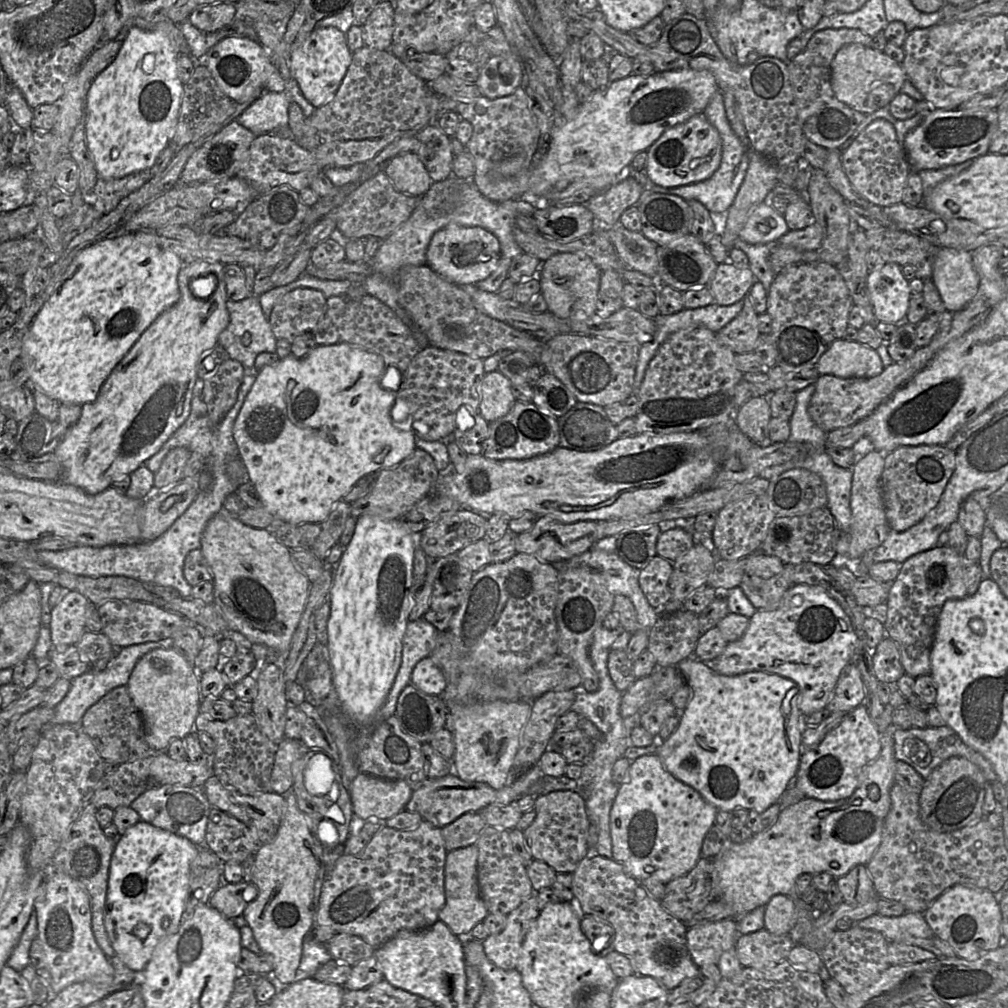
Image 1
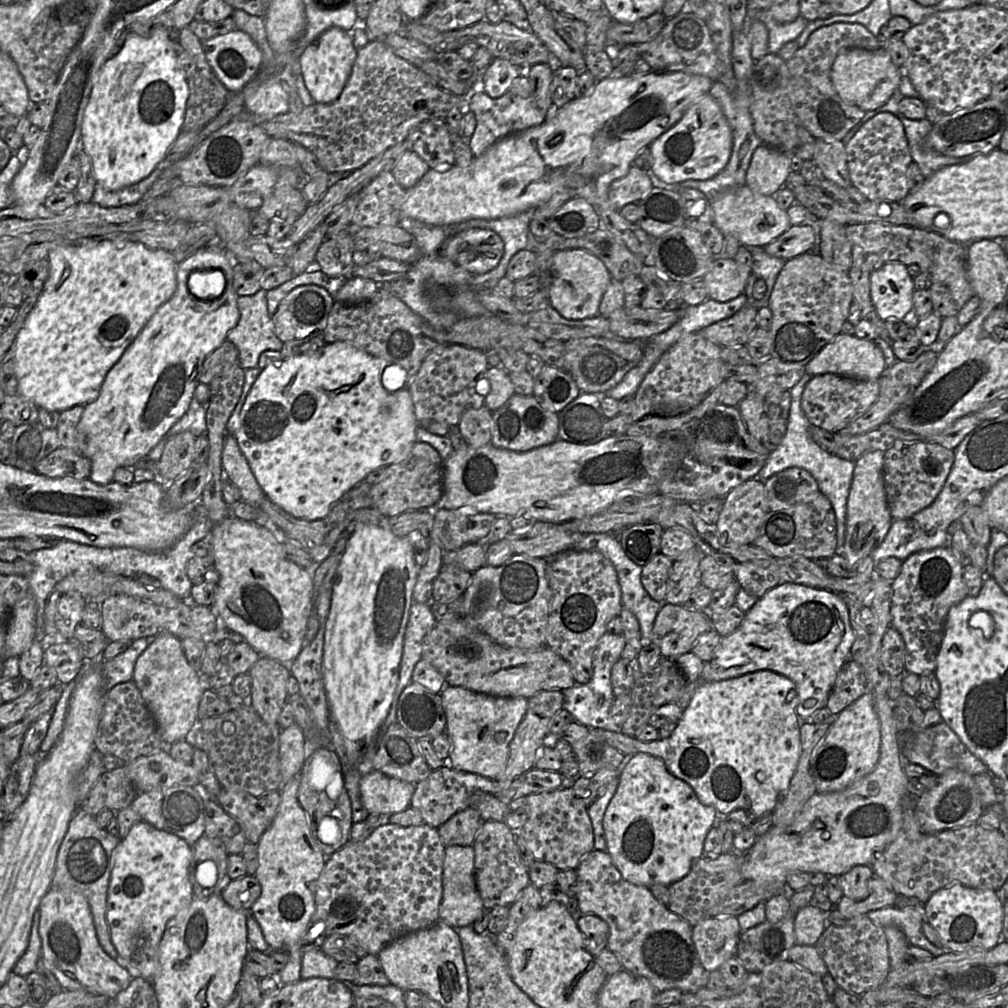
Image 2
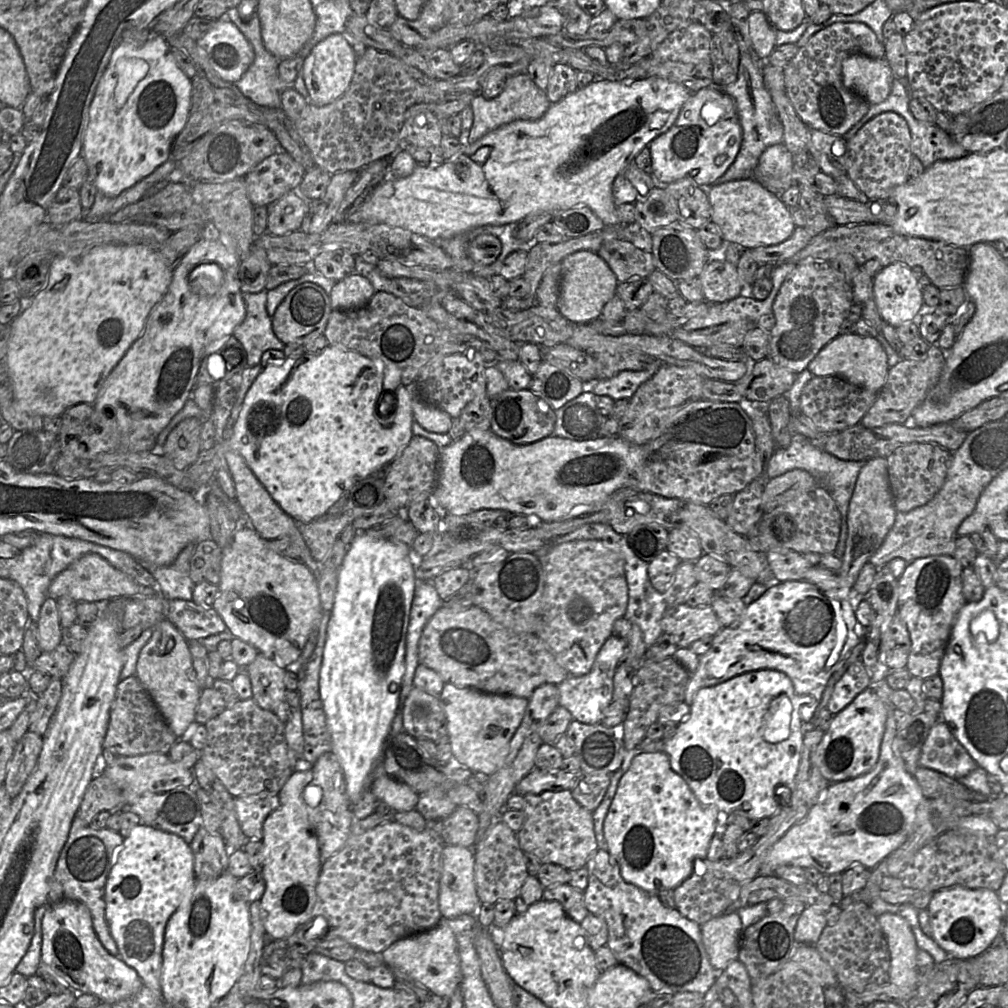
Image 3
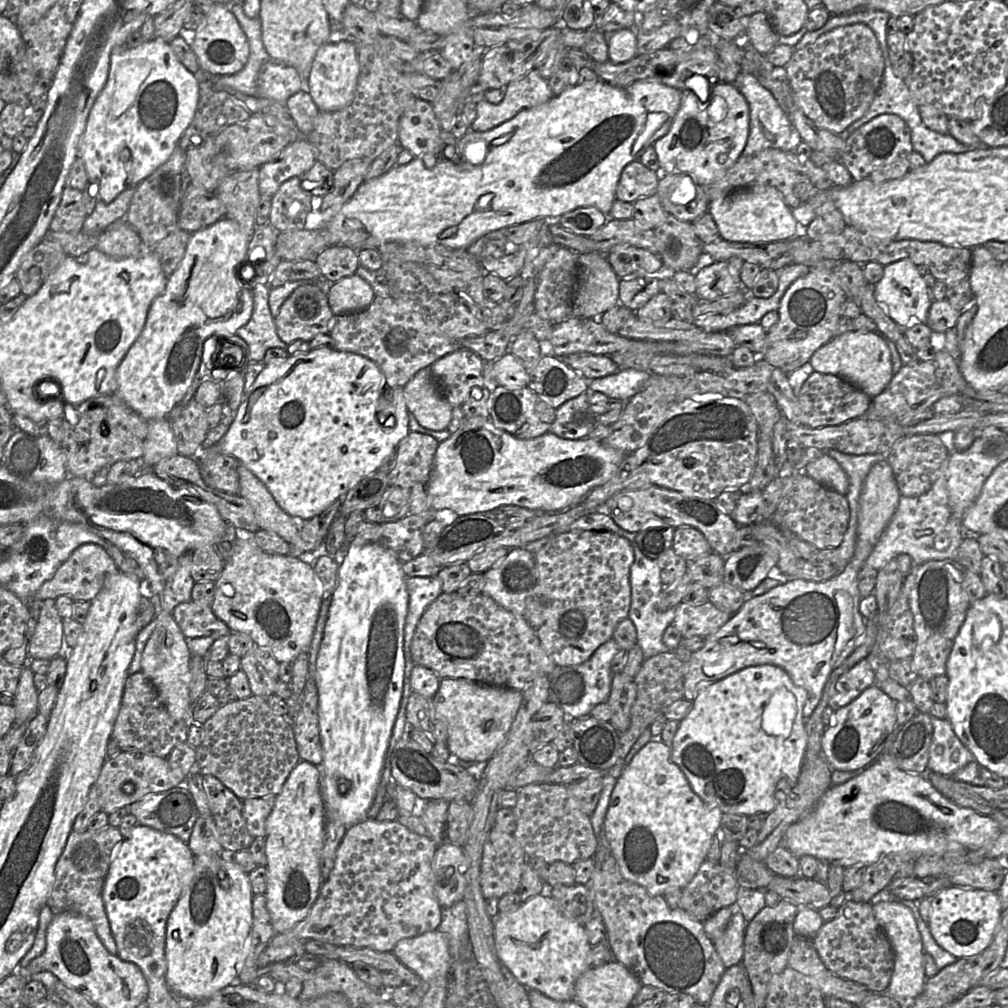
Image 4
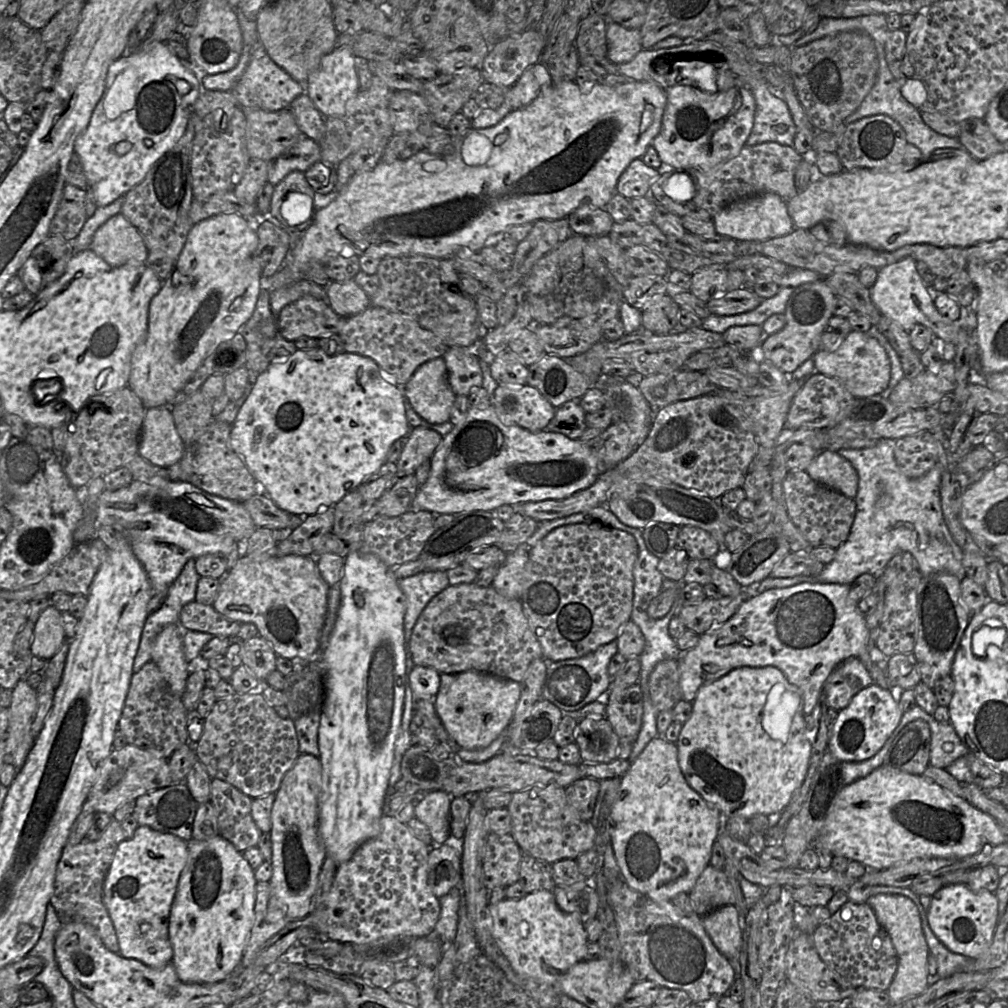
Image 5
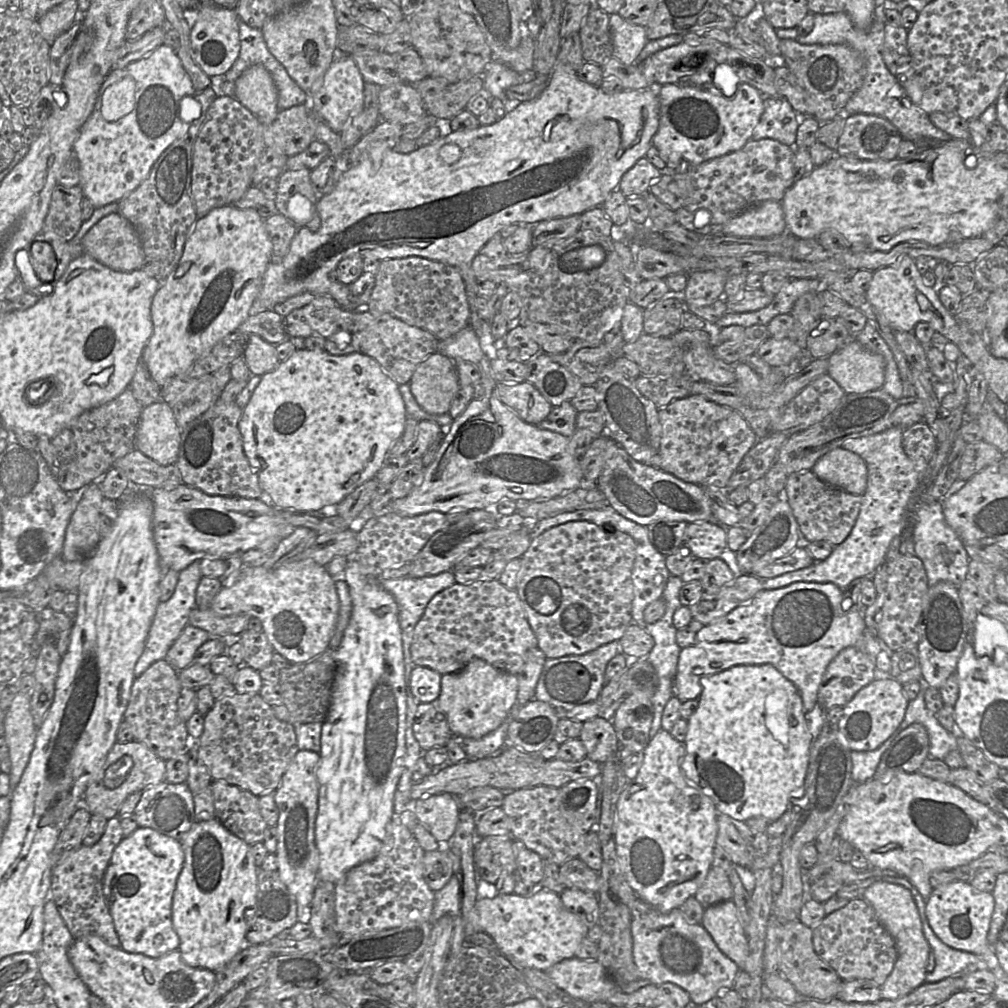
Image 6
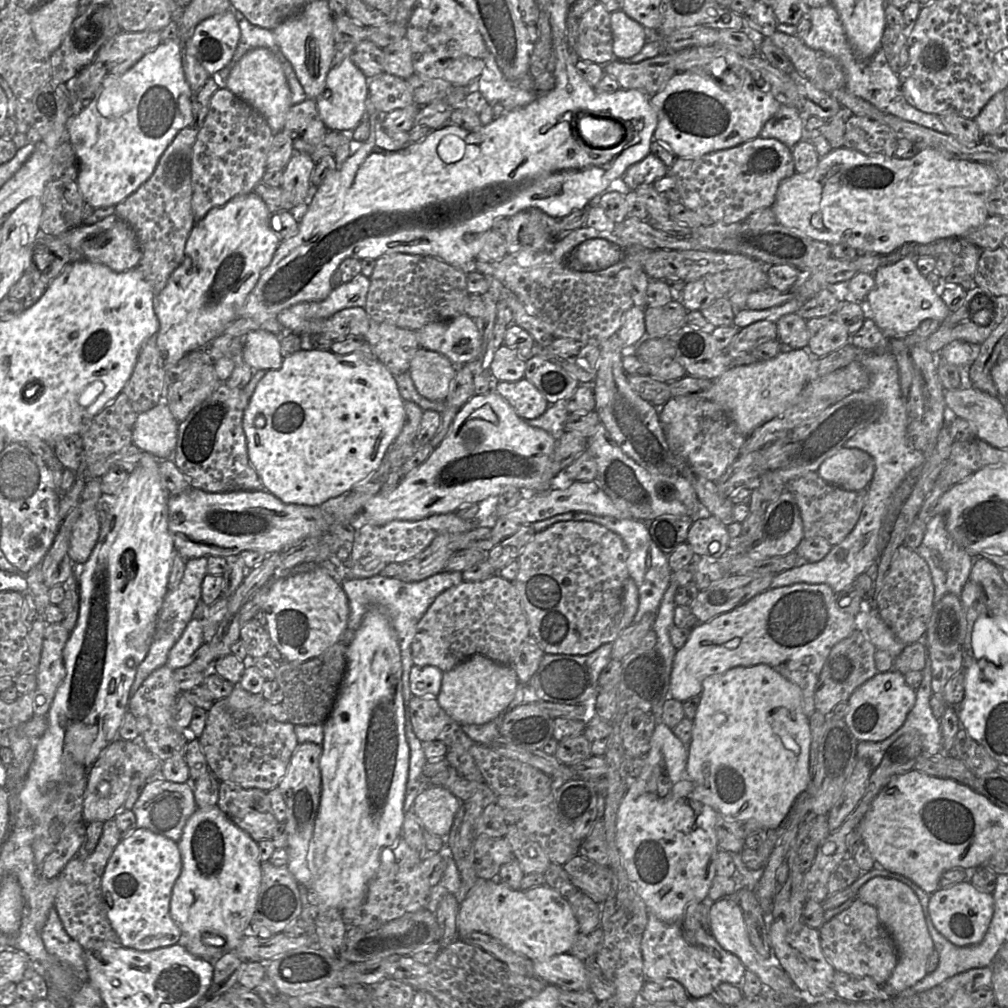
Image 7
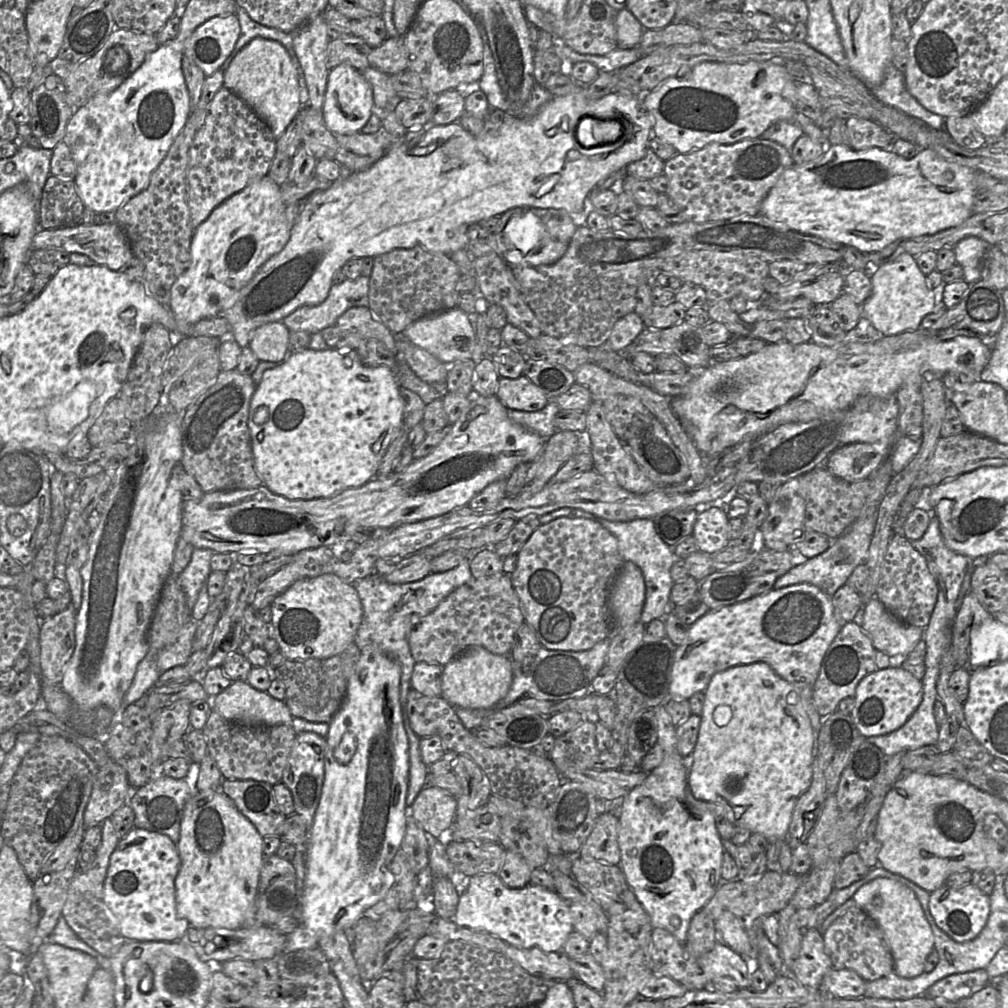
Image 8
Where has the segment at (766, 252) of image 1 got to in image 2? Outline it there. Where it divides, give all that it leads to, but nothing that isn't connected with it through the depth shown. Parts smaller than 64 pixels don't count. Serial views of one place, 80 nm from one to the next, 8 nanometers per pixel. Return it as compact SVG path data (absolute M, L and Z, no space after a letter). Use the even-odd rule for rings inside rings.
M764 247L747 248L749 248L753 258L753 267L751 273L755 273L758 279L763 279L766 282L767 289L764 297L761 300L753 300L753 305L757 309L760 309L768 306L774 284L780 271L785 265L786 260L769 255L764 250Z

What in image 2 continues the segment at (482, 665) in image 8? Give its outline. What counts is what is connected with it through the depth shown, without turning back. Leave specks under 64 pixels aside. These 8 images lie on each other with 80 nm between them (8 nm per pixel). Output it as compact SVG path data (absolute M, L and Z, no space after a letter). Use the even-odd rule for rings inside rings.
M447 685L440 693L446 715L446 733L450 741L449 766L497 780L505 771L509 745L523 720L528 699L495 697L463 687Z

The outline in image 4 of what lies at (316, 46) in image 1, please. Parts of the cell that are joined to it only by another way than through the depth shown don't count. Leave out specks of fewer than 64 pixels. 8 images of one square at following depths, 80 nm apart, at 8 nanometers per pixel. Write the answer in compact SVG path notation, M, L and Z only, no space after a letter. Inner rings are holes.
M345 36L333 37L323 44L313 59L308 77L309 94L320 111L335 112L346 108L354 99L360 68L356 43Z

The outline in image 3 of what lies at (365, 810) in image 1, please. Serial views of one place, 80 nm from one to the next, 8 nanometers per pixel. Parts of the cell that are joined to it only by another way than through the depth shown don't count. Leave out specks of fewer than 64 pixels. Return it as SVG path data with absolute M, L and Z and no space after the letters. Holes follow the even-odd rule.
M383 774L370 786L378 802L383 802L396 812L416 809L418 793L403 781Z

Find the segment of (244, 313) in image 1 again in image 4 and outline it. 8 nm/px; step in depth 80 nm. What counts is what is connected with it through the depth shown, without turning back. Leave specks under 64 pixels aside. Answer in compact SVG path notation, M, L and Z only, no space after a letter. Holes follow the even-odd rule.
M258 284L251 291L253 296L251 318L236 331L235 335L247 343L252 363L263 362L265 353L269 348L281 348L287 351L288 345L279 338L275 320L270 312L270 287Z

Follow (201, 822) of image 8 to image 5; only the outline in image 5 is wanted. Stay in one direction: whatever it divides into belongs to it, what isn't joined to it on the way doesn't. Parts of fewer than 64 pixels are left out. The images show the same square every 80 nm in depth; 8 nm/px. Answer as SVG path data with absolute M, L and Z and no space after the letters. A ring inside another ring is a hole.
M221 835L188 843L188 861L178 882L169 916L169 939L178 978L185 983L217 983L240 966L255 921L254 869Z

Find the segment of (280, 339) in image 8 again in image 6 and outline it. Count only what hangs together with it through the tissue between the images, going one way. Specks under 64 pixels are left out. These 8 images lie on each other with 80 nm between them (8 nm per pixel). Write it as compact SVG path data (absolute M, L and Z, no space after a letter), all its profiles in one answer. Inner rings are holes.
M255 334L247 335L243 358L251 375L262 376L273 371L280 364L275 345Z

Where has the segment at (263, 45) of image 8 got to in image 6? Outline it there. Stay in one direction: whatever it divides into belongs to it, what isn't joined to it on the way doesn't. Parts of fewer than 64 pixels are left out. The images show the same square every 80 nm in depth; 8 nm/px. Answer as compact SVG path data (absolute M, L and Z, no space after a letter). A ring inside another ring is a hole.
M261 65L246 69L235 82L235 98L263 125L272 123L278 113L278 95L270 73Z

